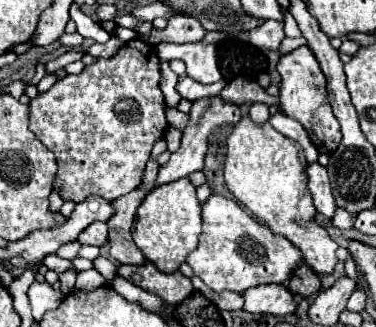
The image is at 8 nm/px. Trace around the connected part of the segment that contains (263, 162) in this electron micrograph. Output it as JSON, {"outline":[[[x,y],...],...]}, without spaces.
{"outline":[[[244,116],[228,136],[224,178],[234,198],[242,202],[274,234],[288,238],[302,252],[304,262],[318,276],[334,272],[334,266],[338,262],[338,244],[320,224],[312,220],[316,216],[316,208],[308,192],[306,159],[298,142],[282,136],[268,122],[258,126],[248,116]]]}

